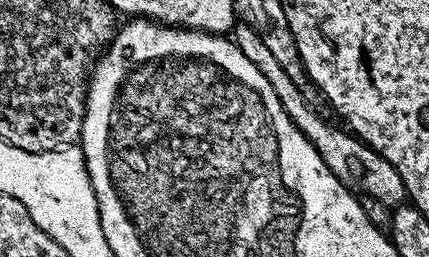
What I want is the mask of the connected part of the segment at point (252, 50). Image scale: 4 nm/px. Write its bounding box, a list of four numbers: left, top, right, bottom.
[231,23,407,209]

